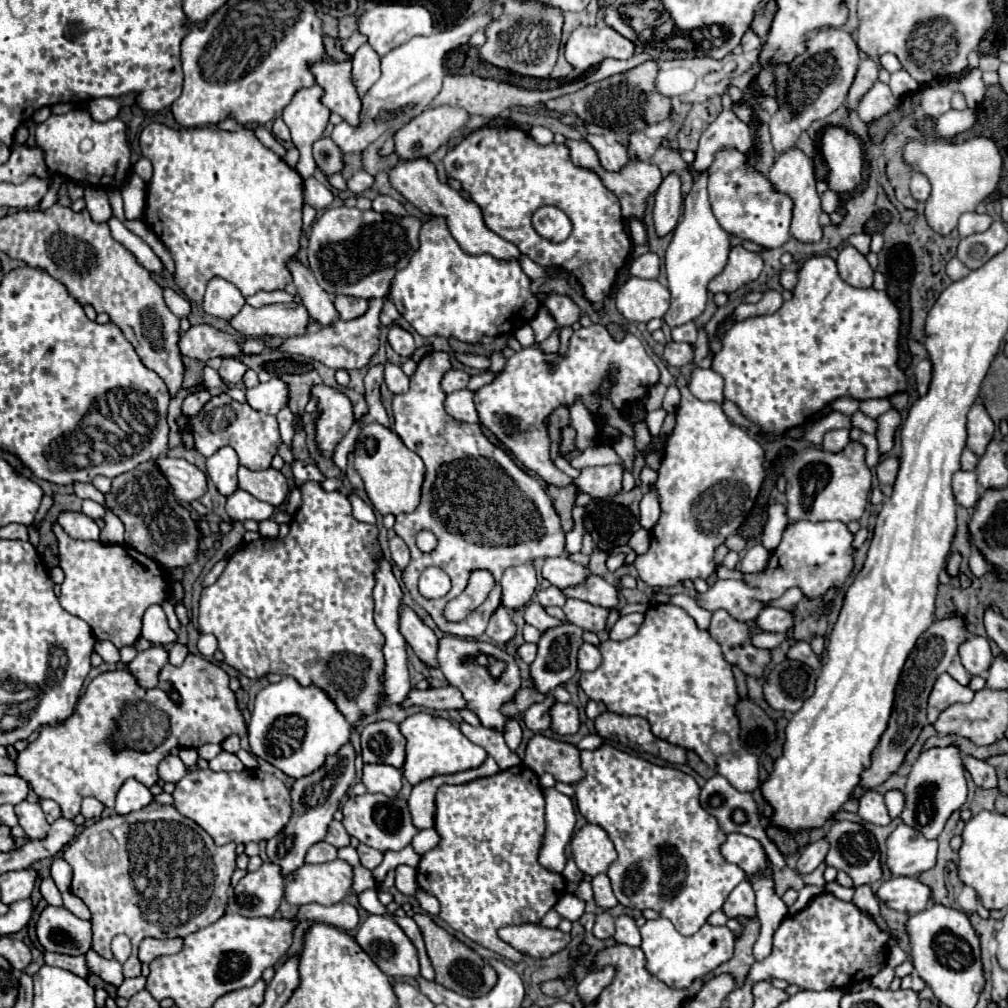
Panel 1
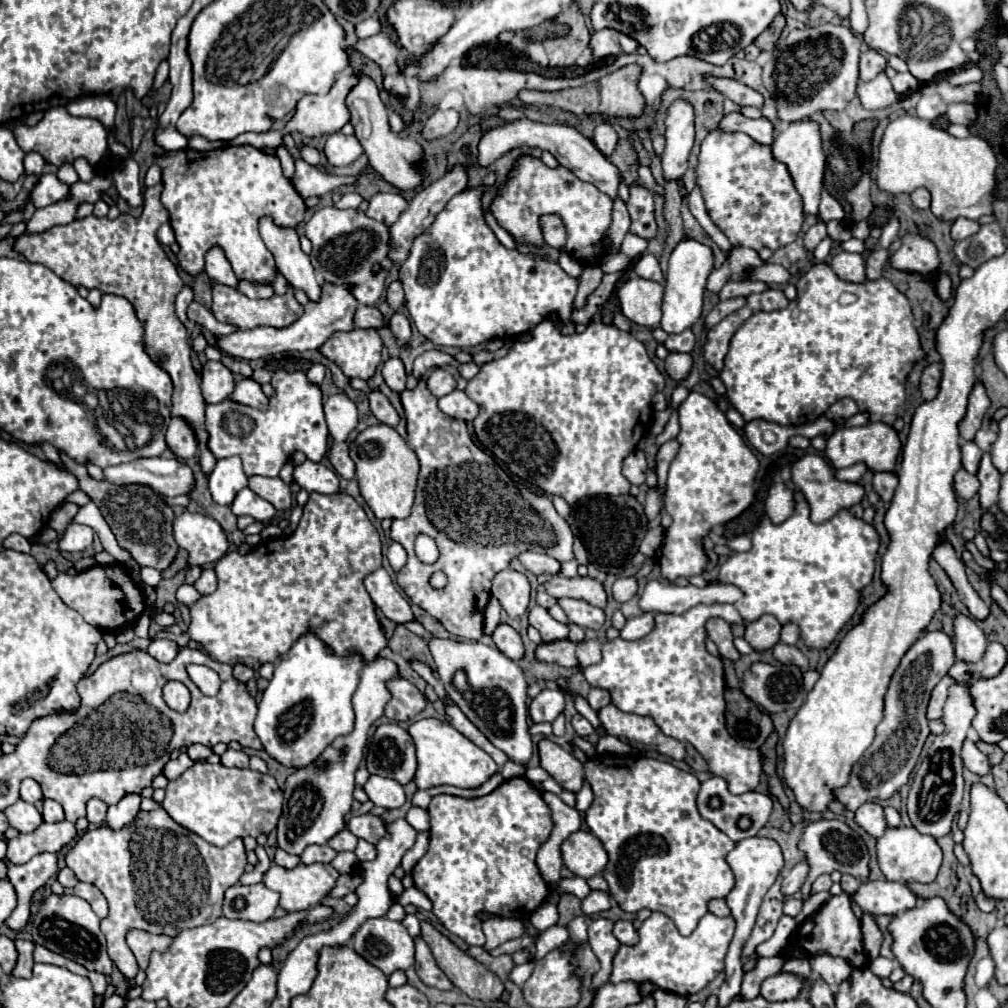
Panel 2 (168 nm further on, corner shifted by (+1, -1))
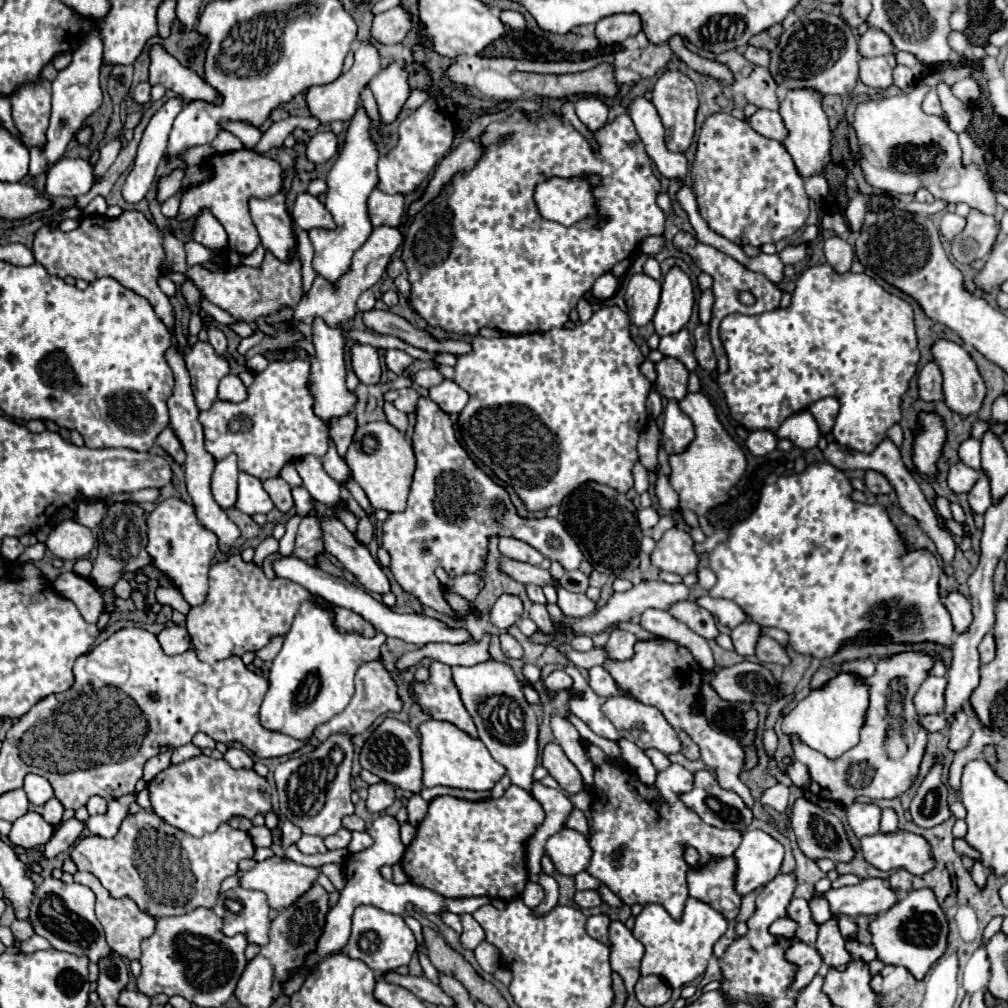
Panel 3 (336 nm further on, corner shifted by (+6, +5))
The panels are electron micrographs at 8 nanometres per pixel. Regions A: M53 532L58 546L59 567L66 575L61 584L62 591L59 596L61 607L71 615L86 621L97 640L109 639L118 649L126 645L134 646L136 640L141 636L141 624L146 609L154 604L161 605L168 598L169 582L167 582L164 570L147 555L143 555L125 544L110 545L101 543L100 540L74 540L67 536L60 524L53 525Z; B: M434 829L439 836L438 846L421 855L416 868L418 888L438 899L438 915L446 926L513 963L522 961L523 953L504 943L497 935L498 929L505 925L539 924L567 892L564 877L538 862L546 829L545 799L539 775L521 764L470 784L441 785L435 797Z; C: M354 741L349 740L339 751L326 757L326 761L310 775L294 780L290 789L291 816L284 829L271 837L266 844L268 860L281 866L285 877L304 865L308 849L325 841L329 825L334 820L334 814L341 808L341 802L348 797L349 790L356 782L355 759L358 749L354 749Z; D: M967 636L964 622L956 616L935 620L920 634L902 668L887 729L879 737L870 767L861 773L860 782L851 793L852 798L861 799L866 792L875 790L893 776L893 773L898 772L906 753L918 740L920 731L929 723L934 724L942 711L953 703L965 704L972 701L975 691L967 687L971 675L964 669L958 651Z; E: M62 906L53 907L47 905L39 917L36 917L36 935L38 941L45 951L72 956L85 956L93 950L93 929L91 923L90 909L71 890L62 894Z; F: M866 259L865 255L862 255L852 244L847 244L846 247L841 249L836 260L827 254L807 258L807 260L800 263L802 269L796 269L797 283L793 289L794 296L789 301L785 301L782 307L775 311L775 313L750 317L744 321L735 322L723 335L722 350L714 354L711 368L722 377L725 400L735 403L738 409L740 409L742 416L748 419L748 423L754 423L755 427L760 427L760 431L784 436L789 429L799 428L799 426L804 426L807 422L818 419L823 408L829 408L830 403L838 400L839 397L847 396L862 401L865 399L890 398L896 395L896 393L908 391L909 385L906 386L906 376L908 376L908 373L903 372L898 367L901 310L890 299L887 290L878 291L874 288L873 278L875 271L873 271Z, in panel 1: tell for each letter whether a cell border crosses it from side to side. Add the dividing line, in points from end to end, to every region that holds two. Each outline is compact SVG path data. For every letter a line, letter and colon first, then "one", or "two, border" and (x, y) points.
A: one
B: one
C: one
D: two, border (967, 685), (948, 672), (943, 672), (932, 685), (927, 698), (926, 718), (929, 722)
E: two, border (62, 906), (65, 906), (77, 916), (90, 921)
F: two, border (835, 260), (837, 273), (849, 284), (857, 287), (872, 286)

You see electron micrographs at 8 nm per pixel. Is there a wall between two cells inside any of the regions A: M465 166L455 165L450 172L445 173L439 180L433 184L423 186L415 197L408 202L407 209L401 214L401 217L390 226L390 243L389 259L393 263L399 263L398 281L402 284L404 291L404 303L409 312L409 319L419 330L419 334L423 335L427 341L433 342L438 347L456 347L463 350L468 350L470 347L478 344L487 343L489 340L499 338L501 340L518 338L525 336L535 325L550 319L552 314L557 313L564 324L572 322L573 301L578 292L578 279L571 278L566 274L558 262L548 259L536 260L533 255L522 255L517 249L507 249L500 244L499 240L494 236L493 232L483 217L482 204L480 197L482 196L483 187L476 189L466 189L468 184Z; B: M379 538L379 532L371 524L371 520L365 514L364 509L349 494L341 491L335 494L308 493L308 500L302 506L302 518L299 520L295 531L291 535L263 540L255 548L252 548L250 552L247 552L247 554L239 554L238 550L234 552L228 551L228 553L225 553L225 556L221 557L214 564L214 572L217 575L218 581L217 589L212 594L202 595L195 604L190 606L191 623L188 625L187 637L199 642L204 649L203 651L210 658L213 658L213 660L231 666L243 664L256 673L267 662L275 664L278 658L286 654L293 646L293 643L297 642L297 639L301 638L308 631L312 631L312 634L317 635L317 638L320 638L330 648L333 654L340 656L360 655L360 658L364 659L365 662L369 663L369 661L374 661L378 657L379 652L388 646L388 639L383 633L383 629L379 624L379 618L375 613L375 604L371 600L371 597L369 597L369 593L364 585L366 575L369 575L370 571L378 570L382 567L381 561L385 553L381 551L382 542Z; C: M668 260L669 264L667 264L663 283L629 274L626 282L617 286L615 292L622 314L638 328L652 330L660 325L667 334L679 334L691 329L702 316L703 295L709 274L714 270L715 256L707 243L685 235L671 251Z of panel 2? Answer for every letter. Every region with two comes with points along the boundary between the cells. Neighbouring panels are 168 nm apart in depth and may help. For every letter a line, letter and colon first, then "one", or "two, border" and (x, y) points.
A: two, border (466, 189), (457, 193), (436, 214), (432, 222), (412, 242), (406, 258), (399, 263)
B: one
C: two, border (663, 283), (664, 292), (661, 302), (660, 324)

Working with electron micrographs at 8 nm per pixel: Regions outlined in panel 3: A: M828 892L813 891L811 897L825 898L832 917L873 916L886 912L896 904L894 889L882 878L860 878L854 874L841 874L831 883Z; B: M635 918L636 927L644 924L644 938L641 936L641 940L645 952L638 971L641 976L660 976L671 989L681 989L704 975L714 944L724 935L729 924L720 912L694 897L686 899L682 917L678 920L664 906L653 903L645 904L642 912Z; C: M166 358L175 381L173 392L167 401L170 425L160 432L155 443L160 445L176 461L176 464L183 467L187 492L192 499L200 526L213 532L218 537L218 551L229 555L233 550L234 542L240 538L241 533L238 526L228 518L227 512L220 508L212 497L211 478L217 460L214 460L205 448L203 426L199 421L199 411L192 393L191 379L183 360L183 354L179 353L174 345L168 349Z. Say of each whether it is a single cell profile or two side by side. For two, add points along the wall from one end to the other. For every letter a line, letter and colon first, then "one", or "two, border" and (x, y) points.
A: two, border (863, 879), (854, 885), (831, 888)
B: one
C: two, border (168, 427), (173, 431), (185, 454), (183, 466)

